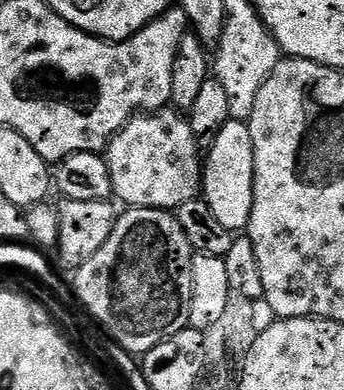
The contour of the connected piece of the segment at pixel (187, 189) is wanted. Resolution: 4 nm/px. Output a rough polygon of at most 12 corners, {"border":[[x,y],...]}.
{"border":[[140,113],[105,151],[127,208],[178,210],[200,197],[191,123]]}

